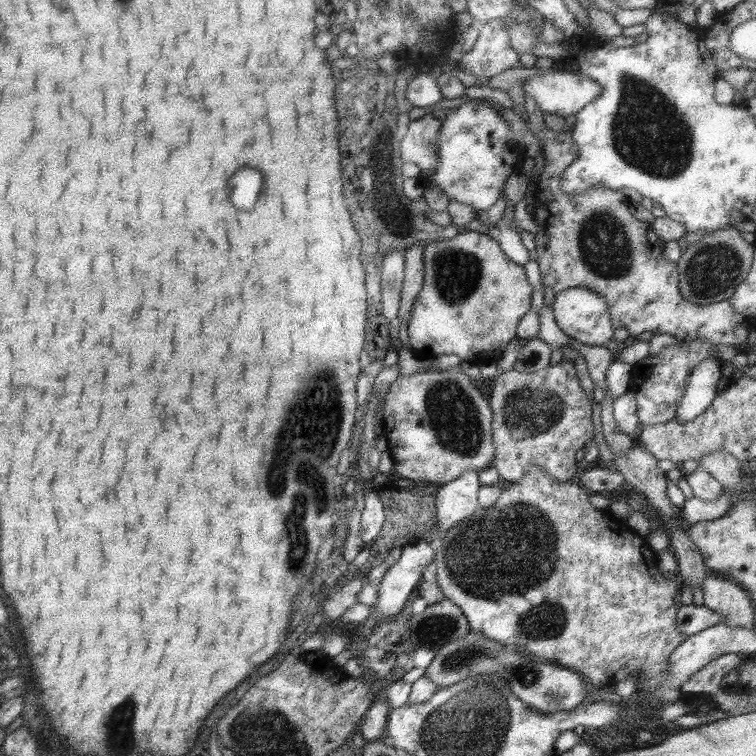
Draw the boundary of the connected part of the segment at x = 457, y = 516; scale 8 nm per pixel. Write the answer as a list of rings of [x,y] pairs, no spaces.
[[[469,469],[436,487],[433,495],[440,535],[454,524],[465,520],[478,507],[476,496],[480,485],[478,472]]]

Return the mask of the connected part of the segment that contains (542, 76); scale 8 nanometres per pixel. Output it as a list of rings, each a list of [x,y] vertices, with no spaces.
[[[551,69],[539,71],[523,82],[523,95],[531,99],[545,114],[561,117],[577,114],[601,92],[599,85],[585,76],[553,72]]]

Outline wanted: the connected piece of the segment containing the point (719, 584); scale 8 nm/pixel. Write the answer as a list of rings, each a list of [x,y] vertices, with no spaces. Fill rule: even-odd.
[[[708,574],[701,582],[700,588],[702,606],[721,616],[719,624],[725,624],[731,628],[749,628],[755,610],[748,594],[739,585]]]

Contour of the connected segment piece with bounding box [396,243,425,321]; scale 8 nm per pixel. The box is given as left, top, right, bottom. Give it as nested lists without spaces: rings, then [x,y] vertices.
[[[415,243],[404,250],[403,280],[400,292],[400,306],[396,317],[407,320],[410,315],[413,299],[417,296],[421,288],[424,275],[422,247],[423,243]]]

